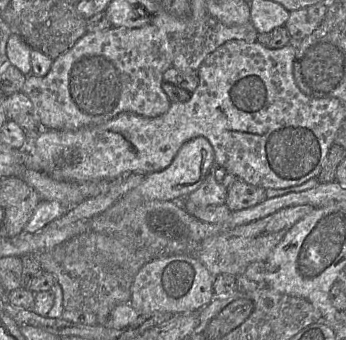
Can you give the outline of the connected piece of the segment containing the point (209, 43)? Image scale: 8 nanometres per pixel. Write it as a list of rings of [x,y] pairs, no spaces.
[[[207,16],[198,26],[170,36],[173,51],[172,66],[187,75],[198,77],[202,62],[218,47],[232,40],[256,42],[258,32],[251,22],[227,26]]]

